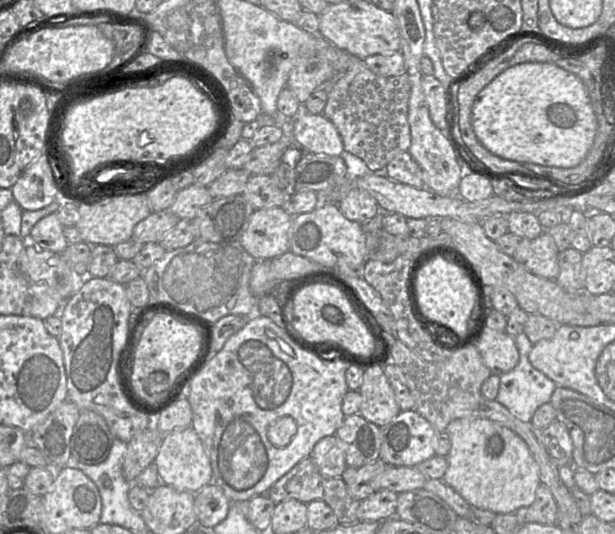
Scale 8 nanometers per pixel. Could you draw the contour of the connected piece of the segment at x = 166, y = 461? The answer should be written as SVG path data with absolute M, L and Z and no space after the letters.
M192 427L163 435L154 464L161 483L180 492L195 494L205 486L215 484L208 454Z

